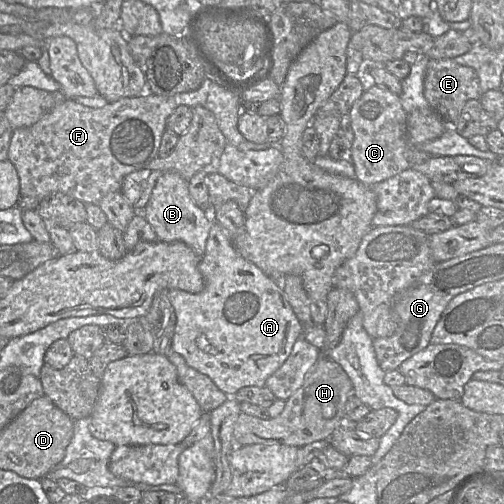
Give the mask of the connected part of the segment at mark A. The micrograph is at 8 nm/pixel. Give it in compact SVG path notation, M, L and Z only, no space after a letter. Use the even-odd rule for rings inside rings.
M213 221L209 236L206 242L205 254L198 263L198 269L203 276L205 288L199 293L190 293L180 289L172 289L168 292L169 300L174 308L176 315L175 332L172 339L172 349L180 354L187 364L198 372L208 376L214 384L229 397L234 397L235 394L244 387L266 386L266 381L278 368L280 368L290 355L293 346L298 338L303 337L304 326L295 315L286 295L282 289L282 285L266 275L254 263L243 258L233 246L233 243L228 237L226 230L216 221Z

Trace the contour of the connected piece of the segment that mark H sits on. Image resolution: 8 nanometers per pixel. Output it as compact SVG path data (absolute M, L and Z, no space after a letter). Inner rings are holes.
M321 356L302 386L286 400L285 408L277 417L264 420L241 412L234 425L234 442L238 446L283 444L302 447L327 440L338 426L347 425L344 409L350 394L353 394L353 384L348 374L330 357Z

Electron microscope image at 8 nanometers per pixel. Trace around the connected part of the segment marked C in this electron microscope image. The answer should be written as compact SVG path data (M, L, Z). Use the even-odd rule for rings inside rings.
M374 85L363 92L350 109L351 127L354 133L350 150L356 179L366 186L387 180L411 167L405 158L408 148L406 113L399 96Z

